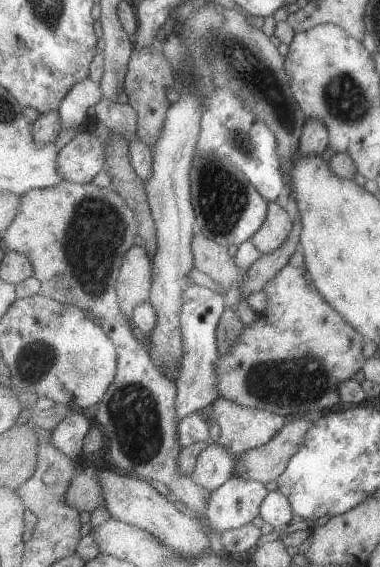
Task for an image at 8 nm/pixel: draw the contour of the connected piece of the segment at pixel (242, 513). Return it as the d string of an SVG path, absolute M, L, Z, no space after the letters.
M231 476L222 486L211 491L207 517L212 530L222 533L251 523L258 516L263 498L266 498L268 493L268 488L260 481Z

